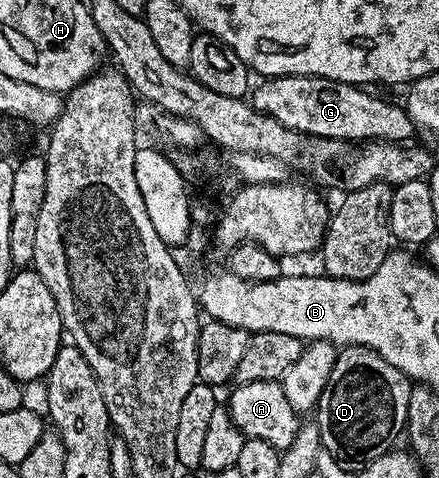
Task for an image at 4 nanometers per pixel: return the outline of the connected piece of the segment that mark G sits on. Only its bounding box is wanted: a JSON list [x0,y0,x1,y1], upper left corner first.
[250,74,418,144]

